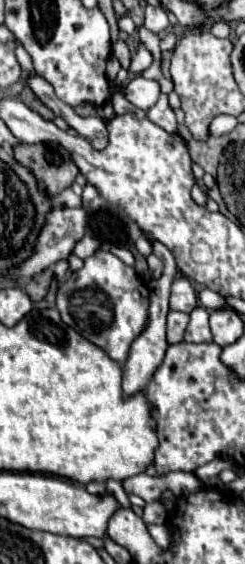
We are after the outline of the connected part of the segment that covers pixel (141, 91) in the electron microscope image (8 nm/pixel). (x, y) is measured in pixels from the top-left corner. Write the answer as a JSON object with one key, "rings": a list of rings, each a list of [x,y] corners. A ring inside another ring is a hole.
{"rings":[[[135,76],[123,86],[121,92],[133,106],[137,106],[141,110],[149,110],[159,98],[159,84],[155,80]]]}

